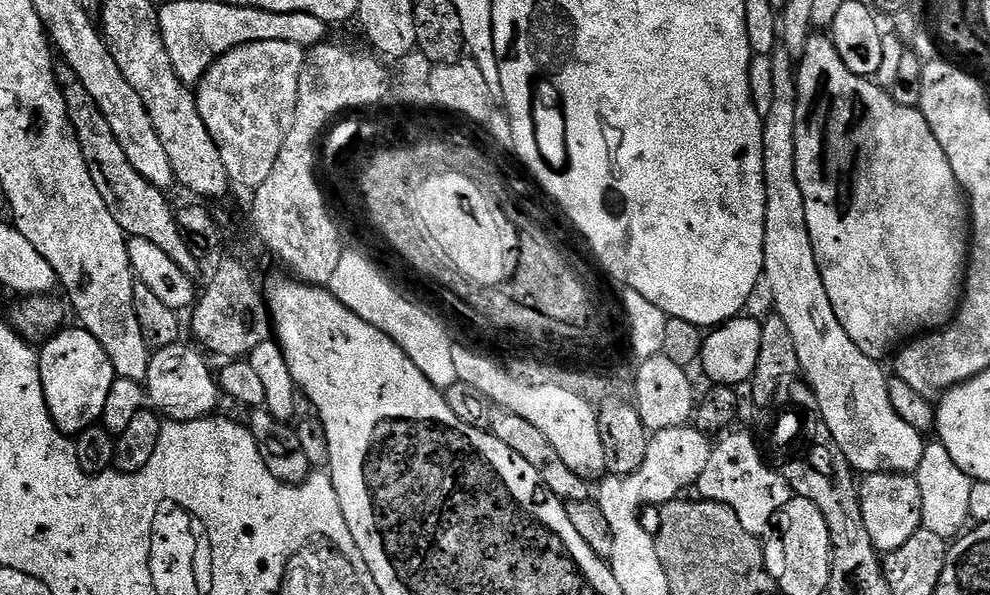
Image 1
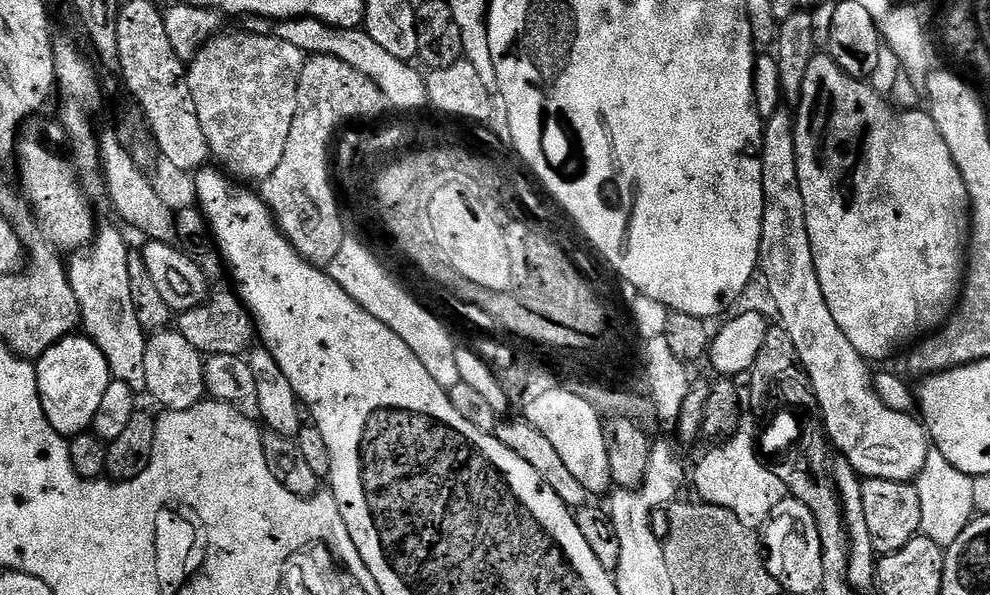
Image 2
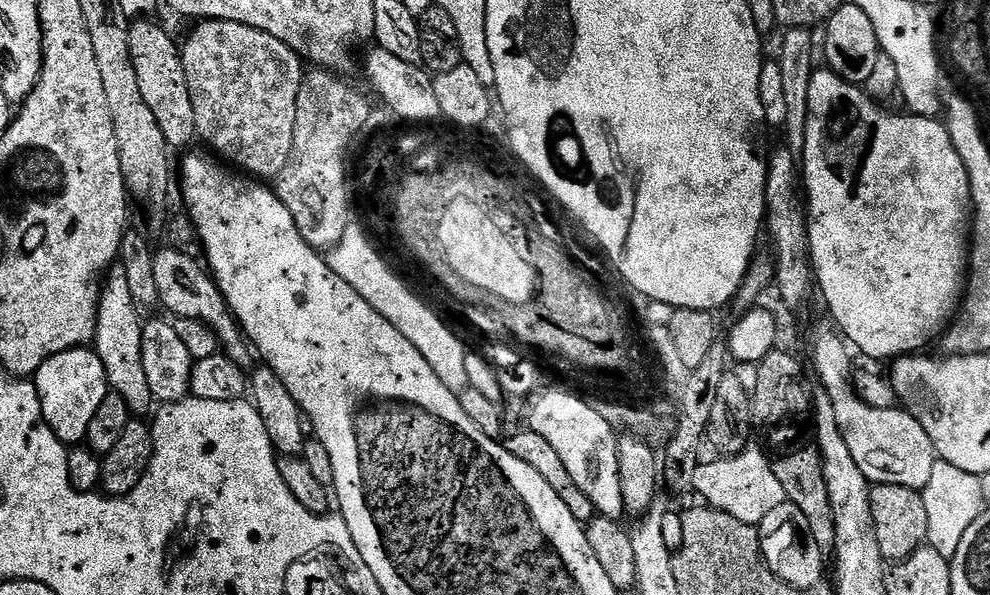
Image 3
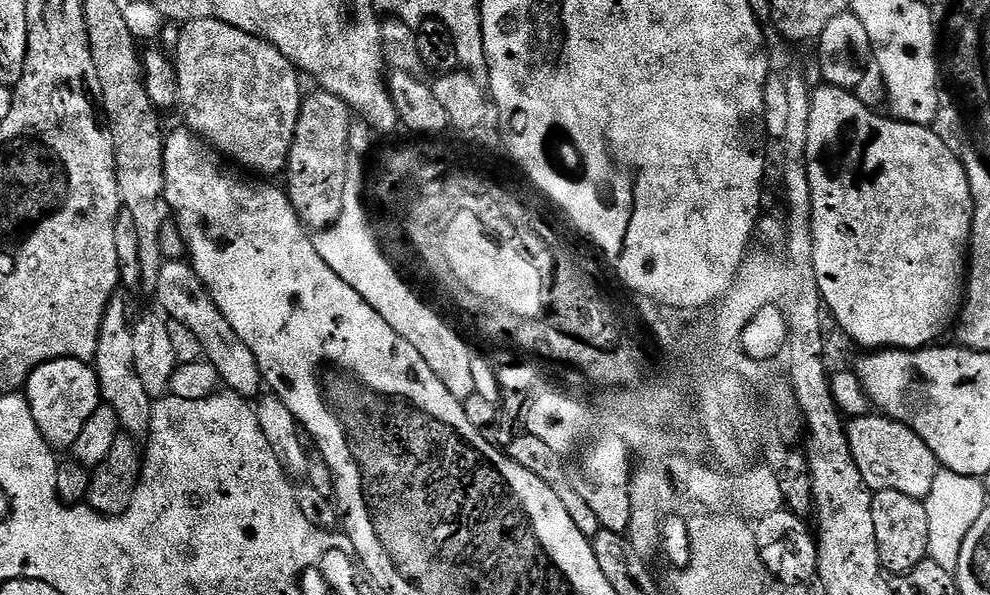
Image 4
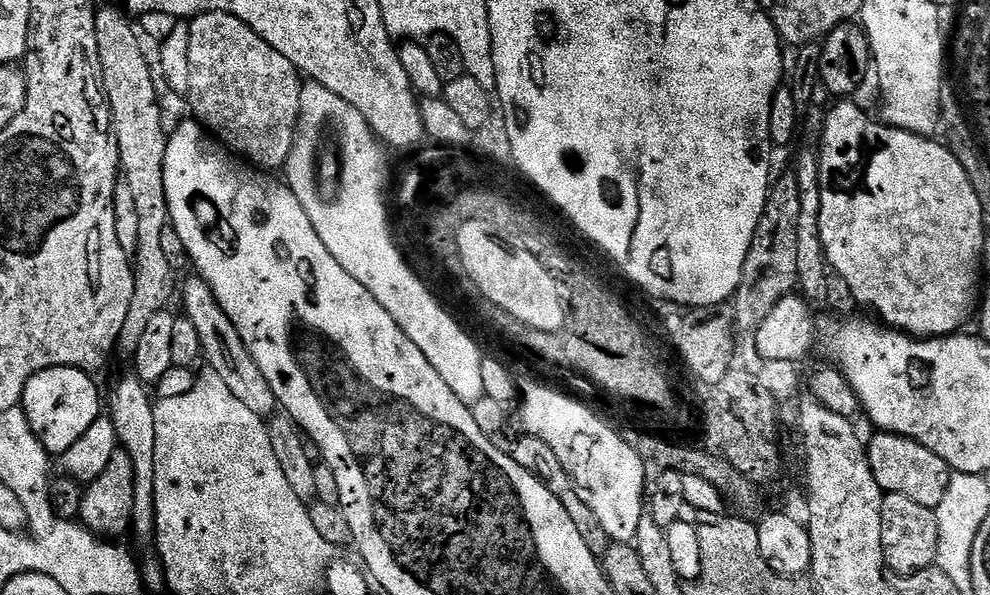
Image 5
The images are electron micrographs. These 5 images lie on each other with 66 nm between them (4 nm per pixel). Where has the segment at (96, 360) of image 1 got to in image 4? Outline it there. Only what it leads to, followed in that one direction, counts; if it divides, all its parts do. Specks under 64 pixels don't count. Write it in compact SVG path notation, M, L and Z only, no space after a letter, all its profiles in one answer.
M51 360L38 366L38 370L30 374L26 395L42 438L56 450L71 449L72 444L78 442L78 434L92 422L94 410L102 403L95 367L83 360Z

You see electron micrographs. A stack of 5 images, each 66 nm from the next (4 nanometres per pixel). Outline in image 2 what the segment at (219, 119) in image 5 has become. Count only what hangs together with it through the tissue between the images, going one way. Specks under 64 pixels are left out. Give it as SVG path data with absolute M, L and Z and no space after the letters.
M247 30L227 32L228 31L225 31L223 34L217 34L213 36L212 39L207 40L207 42L200 47L200 53L187 65L190 94L194 94L194 110L198 114L198 122L202 122L202 134L206 134L209 153L211 153L215 159L217 156L217 158L221 160L219 163L223 165L233 177L239 178L244 182L252 182L248 180L263 182L266 178L270 178L270 174L274 174L274 169L278 167L278 162L282 162L282 154L286 154L286 142L290 138L290 126L294 126L294 110L298 110L298 78L302 74L302 66L304 65L306 54L302 50L298 50L298 46L290 46L290 42L282 42L275 34L259 36Z

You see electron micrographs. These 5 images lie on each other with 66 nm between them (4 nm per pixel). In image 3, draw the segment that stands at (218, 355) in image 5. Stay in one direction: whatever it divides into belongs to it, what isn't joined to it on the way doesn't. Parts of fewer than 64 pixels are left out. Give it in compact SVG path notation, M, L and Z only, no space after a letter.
M167 246L161 248L154 258L154 282L158 286L161 305L165 309L169 308L174 314L173 317L182 320L201 320L216 335L217 345L222 349L223 355L232 359L238 367L251 369L252 360L254 361L253 349L236 317L228 309L228 304L220 293L220 287L206 271L205 265L200 260L186 258L186 254L178 254Z

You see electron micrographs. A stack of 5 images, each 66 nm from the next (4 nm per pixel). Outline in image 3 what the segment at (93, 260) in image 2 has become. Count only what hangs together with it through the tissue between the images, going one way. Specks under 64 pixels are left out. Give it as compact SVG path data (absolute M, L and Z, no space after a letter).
M113 267L107 280L103 285L100 305L96 311L94 351L106 370L109 389L124 399L129 413L144 414L140 412L146 411L148 407L151 409L154 404L150 386L146 386L146 370L142 367L144 324L142 317L134 310L134 297L130 294L130 285L126 283L123 267Z

